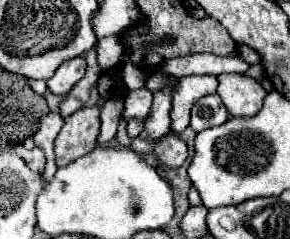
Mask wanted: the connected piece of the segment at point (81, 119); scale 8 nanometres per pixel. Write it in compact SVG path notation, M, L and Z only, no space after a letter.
M82 107L64 119L64 127L60 129L54 141L56 165L66 165L90 149L96 147L100 131L100 109L98 107Z

